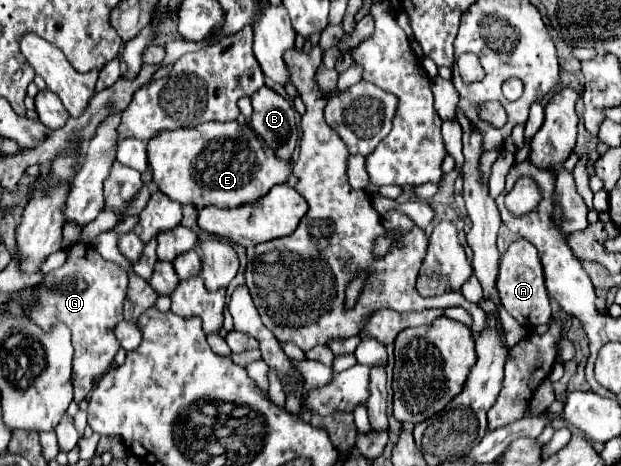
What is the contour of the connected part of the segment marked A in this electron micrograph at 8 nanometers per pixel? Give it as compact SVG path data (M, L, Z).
M519 238L507 248L507 252L503 254L503 260L501 260L501 274L499 274L499 280L497 280L497 288L499 288L499 294L501 294L503 308L521 326L531 328L531 326L549 322L551 300L549 300L549 294L547 294L547 288L545 288L545 276L543 276L539 252L531 242Z

